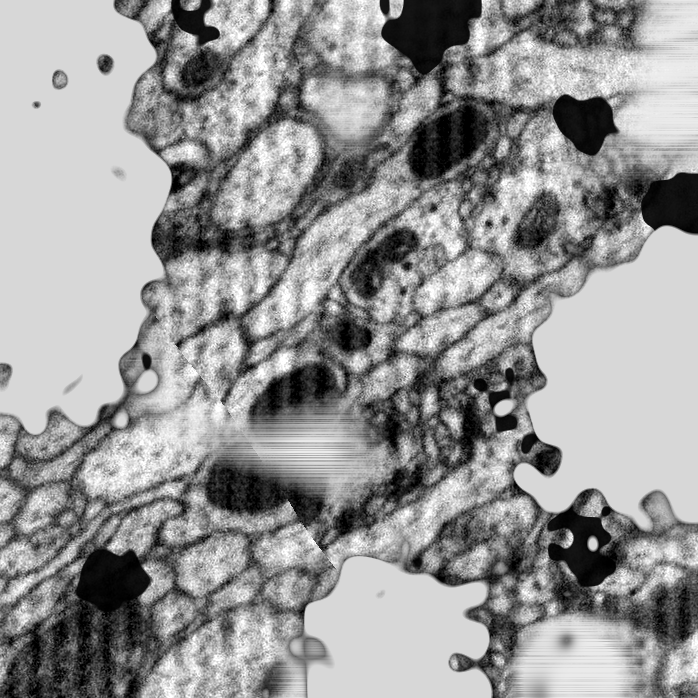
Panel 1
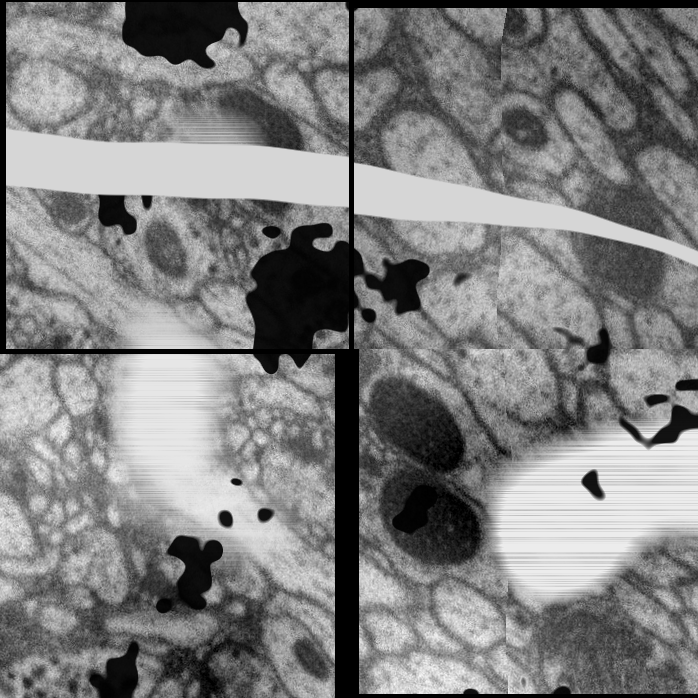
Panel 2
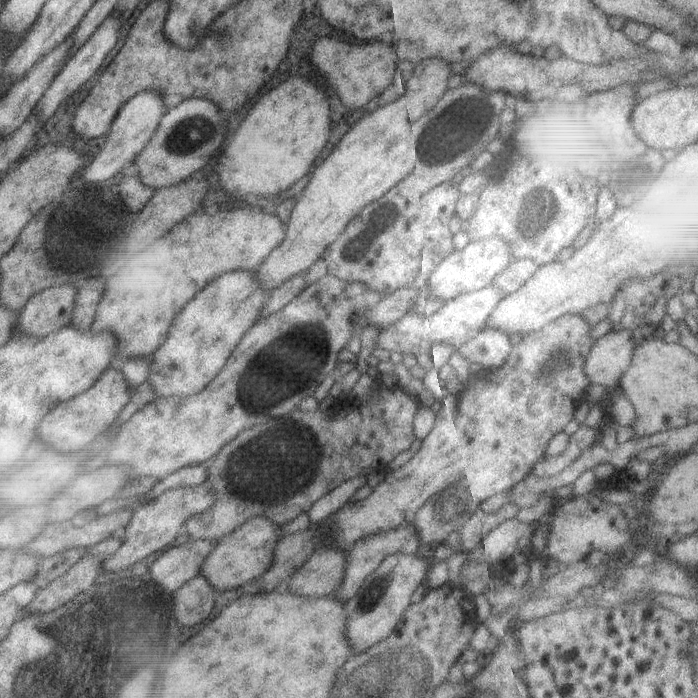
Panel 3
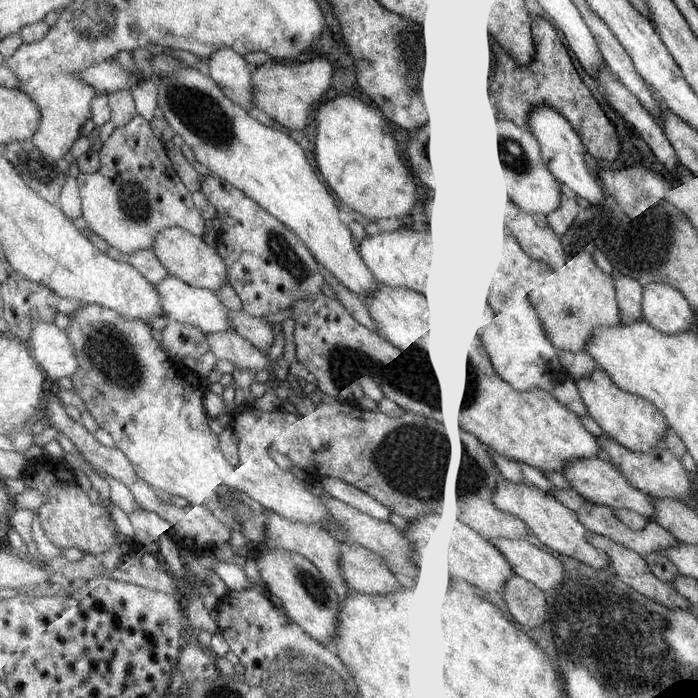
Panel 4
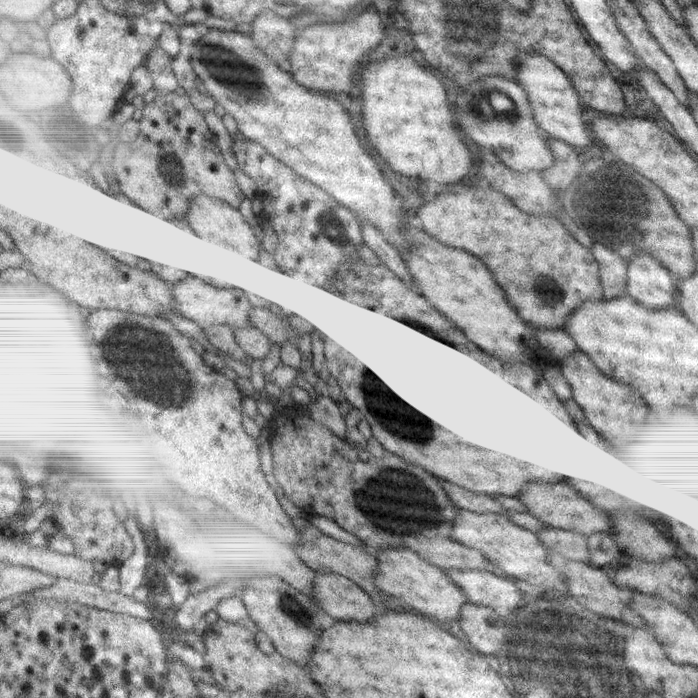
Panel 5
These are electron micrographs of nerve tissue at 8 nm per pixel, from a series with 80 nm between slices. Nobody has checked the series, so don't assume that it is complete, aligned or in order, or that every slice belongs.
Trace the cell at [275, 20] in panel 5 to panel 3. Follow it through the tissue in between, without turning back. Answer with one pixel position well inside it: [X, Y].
[427, 80]

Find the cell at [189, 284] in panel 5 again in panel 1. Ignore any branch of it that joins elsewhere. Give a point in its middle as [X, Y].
[428, 335]

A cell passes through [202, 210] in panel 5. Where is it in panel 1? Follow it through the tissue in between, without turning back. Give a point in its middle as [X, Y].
[463, 280]

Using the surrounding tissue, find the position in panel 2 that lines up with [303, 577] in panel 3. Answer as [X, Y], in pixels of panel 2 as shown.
[395, 630]

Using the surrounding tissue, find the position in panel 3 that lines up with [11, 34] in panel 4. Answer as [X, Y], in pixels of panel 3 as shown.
[664, 38]

